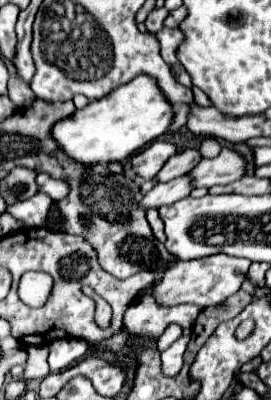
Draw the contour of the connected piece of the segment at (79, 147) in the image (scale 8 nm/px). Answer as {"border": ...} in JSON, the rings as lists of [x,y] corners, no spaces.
{"border":[[[136,76],[132,82],[118,86],[108,96],[90,102],[64,120],[58,120],[52,128],[52,138],[66,156],[82,166],[122,162],[136,150],[166,134],[172,114],[172,106],[162,96],[158,84],[150,76]]]}

